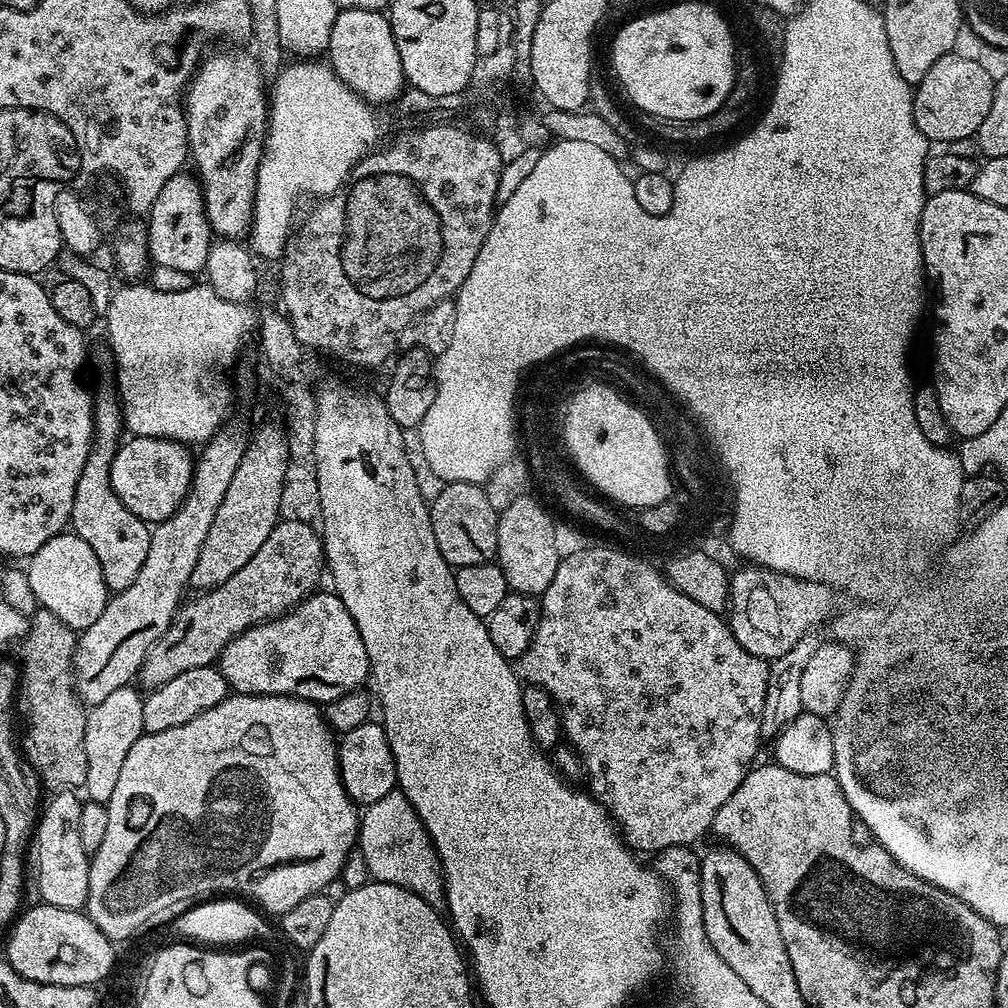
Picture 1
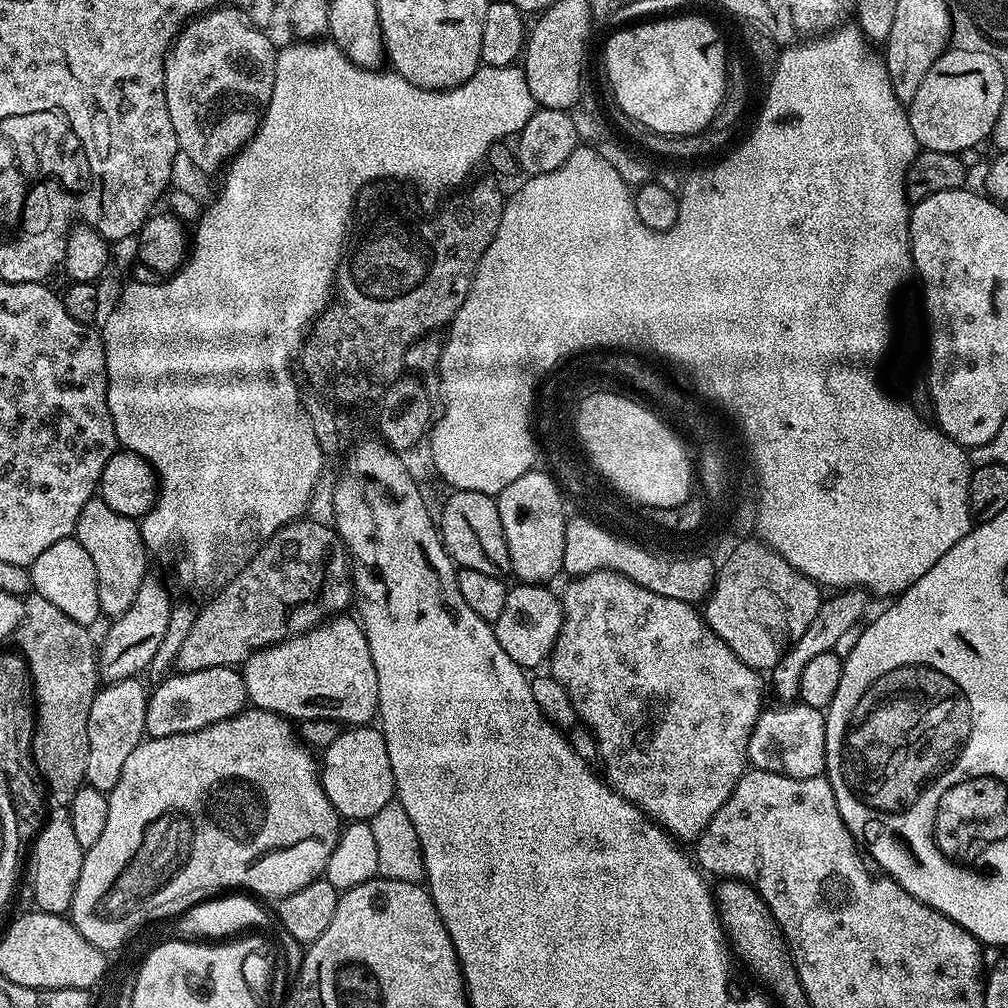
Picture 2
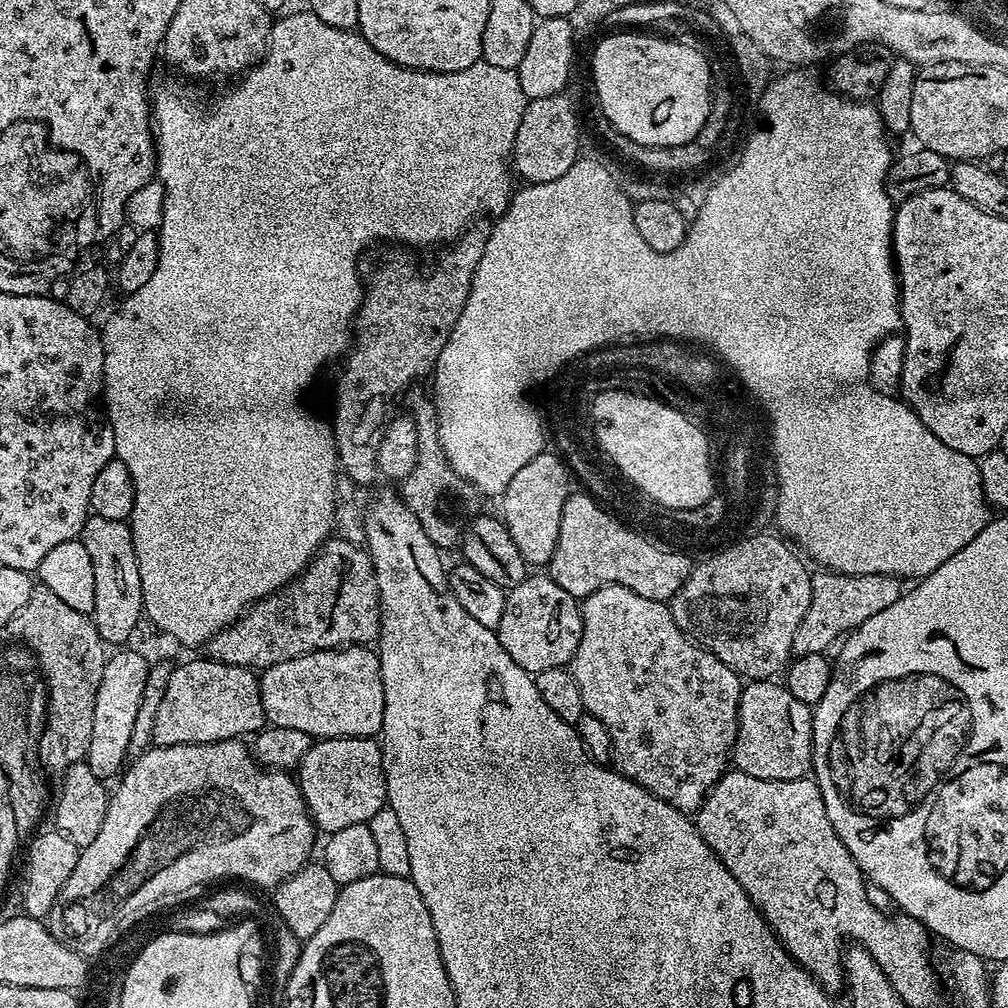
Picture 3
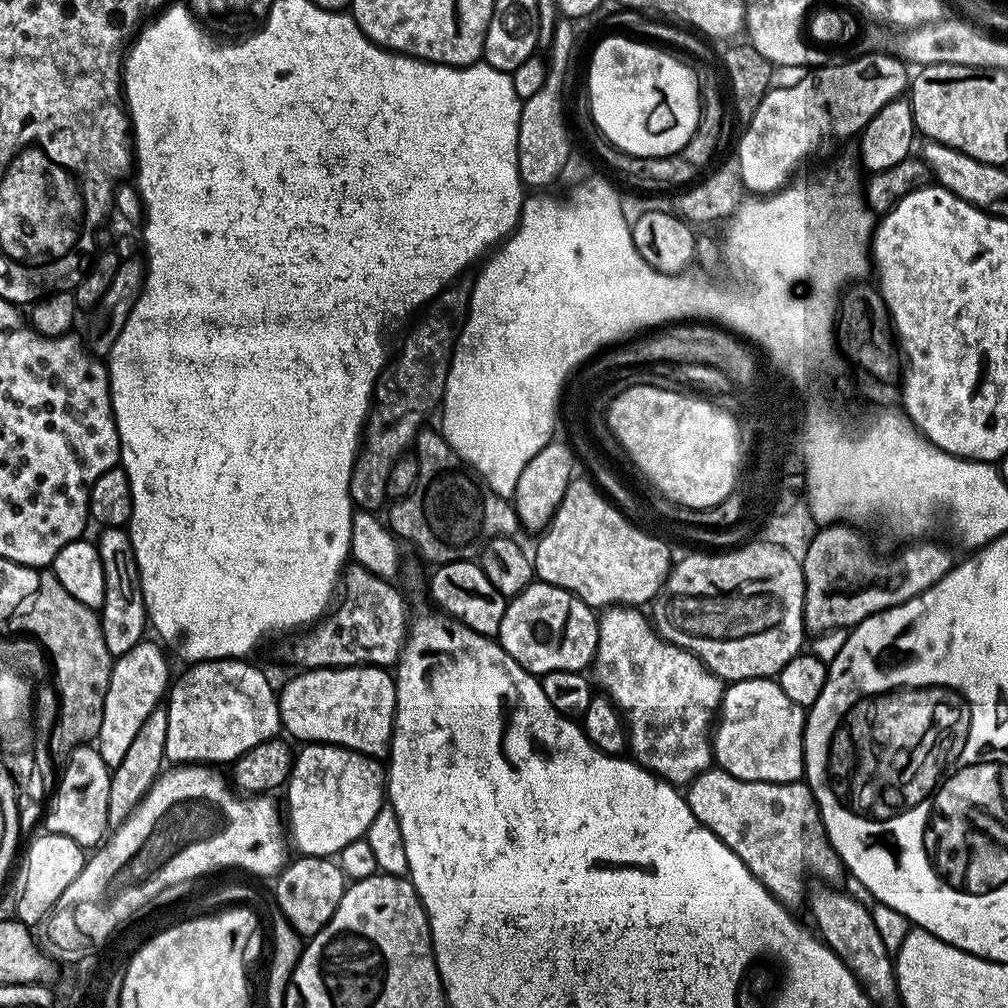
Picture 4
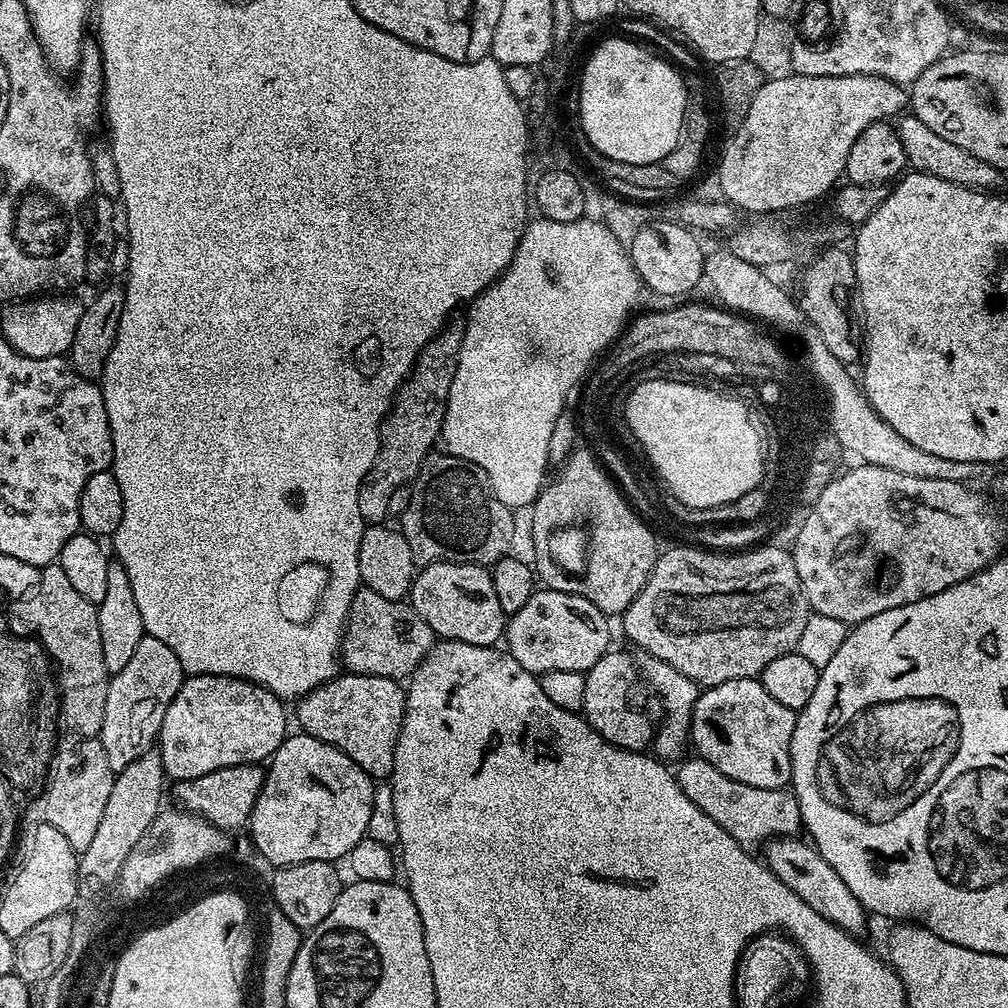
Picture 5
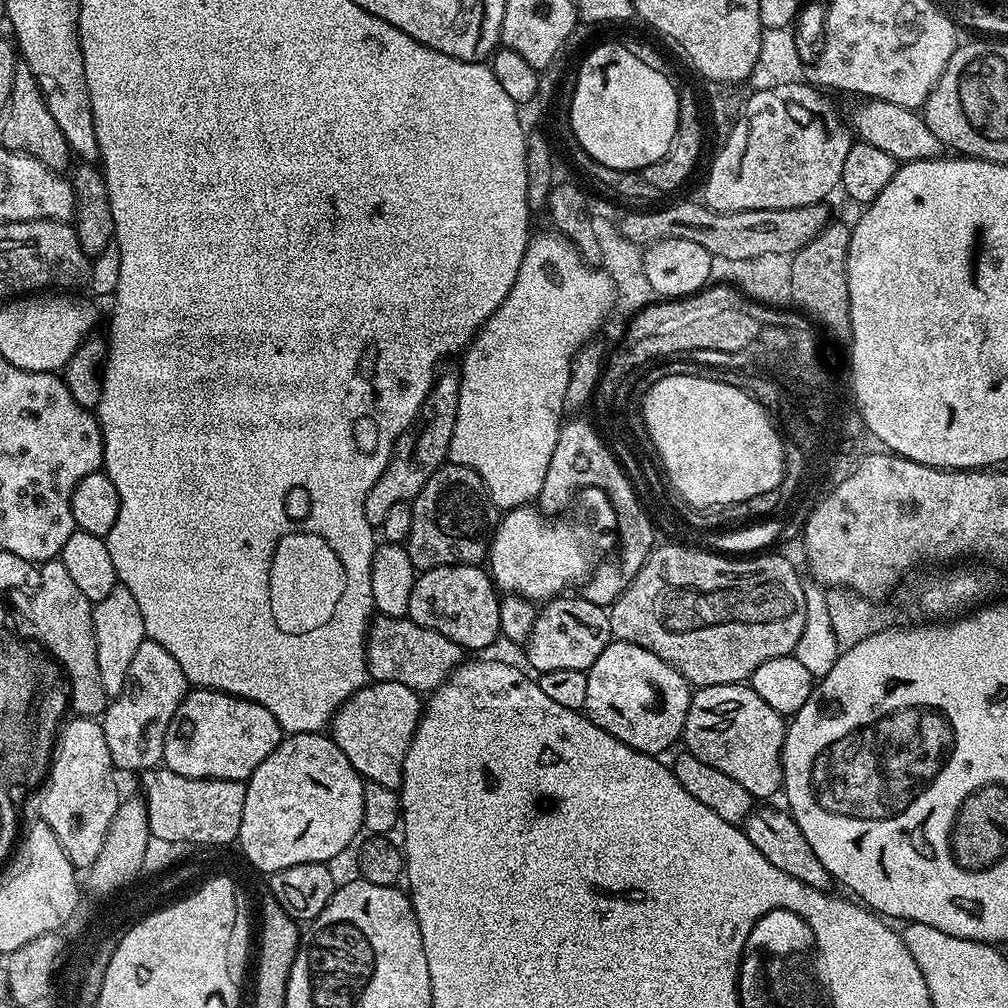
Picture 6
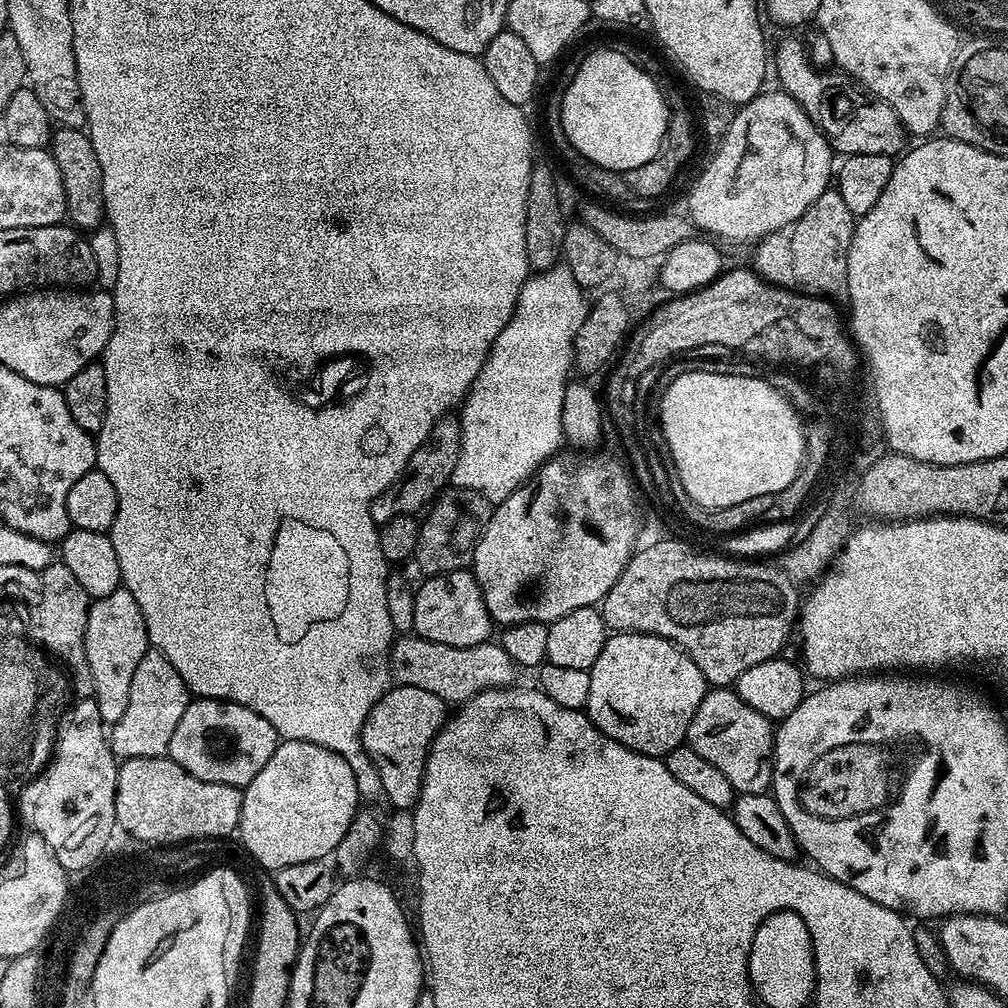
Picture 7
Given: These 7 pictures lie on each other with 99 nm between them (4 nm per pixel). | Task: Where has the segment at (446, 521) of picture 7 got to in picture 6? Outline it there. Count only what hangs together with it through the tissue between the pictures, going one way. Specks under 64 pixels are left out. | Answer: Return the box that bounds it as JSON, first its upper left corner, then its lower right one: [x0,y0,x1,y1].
[406,462,498,572]

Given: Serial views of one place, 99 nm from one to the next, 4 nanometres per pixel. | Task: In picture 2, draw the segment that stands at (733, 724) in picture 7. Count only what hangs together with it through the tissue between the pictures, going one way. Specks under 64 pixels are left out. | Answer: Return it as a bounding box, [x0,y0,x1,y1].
[748,702,826,778]

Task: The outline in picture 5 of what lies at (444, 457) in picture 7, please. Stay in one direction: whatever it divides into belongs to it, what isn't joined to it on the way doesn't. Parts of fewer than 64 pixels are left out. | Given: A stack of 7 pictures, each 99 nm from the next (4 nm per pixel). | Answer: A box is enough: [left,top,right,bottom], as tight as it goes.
[358,319,465,525]

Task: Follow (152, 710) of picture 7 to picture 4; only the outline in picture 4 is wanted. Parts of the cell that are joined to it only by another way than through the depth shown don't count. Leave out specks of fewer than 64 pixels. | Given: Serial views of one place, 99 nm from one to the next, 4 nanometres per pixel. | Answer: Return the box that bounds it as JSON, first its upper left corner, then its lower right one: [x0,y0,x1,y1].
[94,639,170,770]

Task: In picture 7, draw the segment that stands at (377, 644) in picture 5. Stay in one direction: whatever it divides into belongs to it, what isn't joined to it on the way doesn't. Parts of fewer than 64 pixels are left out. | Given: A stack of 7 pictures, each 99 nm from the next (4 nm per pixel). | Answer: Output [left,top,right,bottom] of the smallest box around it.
[390,634,518,706]

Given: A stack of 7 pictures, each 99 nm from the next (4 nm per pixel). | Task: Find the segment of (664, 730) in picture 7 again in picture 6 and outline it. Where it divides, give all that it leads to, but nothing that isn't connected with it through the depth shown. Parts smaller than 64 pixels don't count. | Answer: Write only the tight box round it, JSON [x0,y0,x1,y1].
[583,640,692,756]

